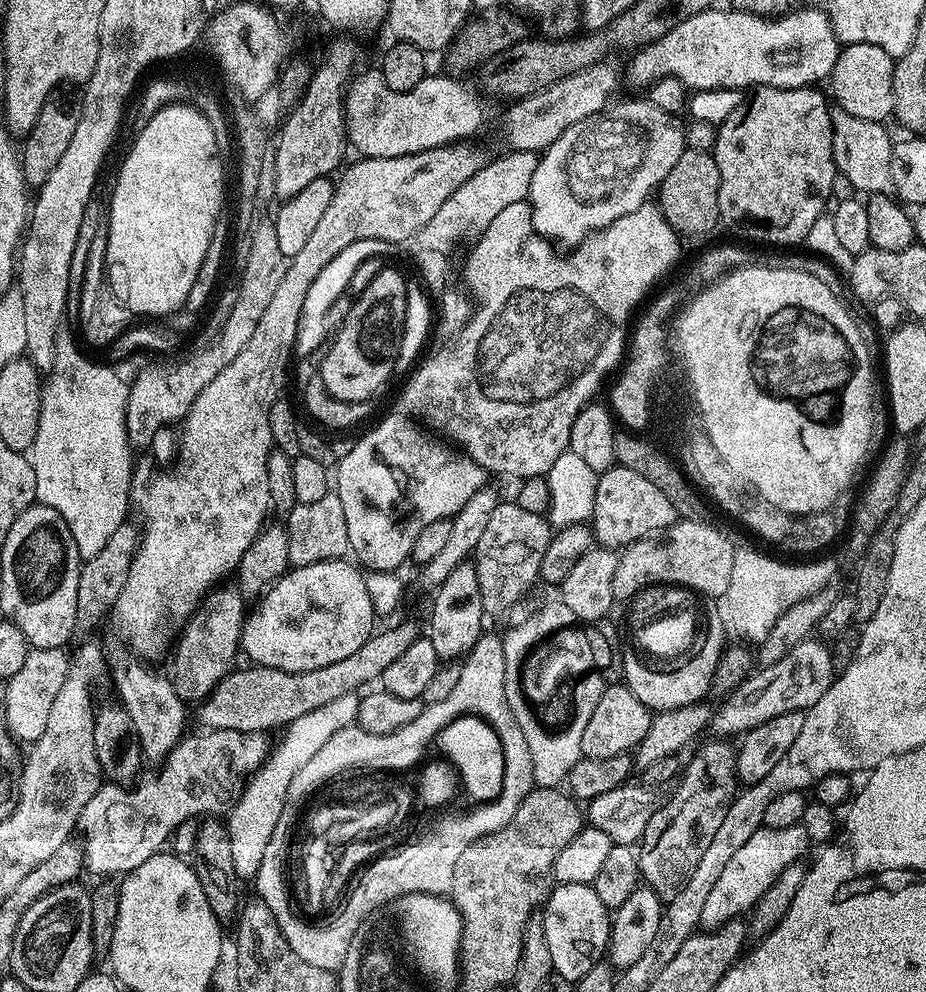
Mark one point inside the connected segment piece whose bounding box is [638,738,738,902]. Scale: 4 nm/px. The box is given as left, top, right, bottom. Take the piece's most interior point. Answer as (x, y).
(674, 840)

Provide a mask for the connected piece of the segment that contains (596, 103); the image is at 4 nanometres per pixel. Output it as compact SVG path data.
M612 58L599 60L594 66L586 66L586 70L578 70L534 94L509 103L508 113L504 116L507 147L514 152L540 154L574 123L607 108L620 88L620 80L622 84L622 72L620 76L620 68L614 61Z

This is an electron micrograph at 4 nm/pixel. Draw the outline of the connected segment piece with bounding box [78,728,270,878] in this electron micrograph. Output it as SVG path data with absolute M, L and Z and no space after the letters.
M213 728L201 733L201 736L188 734L181 738L164 757L157 772L145 771L131 786L101 783L94 798L86 802L78 821L78 832L84 835L84 868L100 876L96 878L120 878L142 866L146 858L161 851L169 843L173 832L182 822L193 818L216 818L227 813L242 785L260 767L261 760L270 751L269 737L263 732Z

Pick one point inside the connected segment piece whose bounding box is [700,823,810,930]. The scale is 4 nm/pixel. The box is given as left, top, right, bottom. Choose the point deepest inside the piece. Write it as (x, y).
(751, 872)

